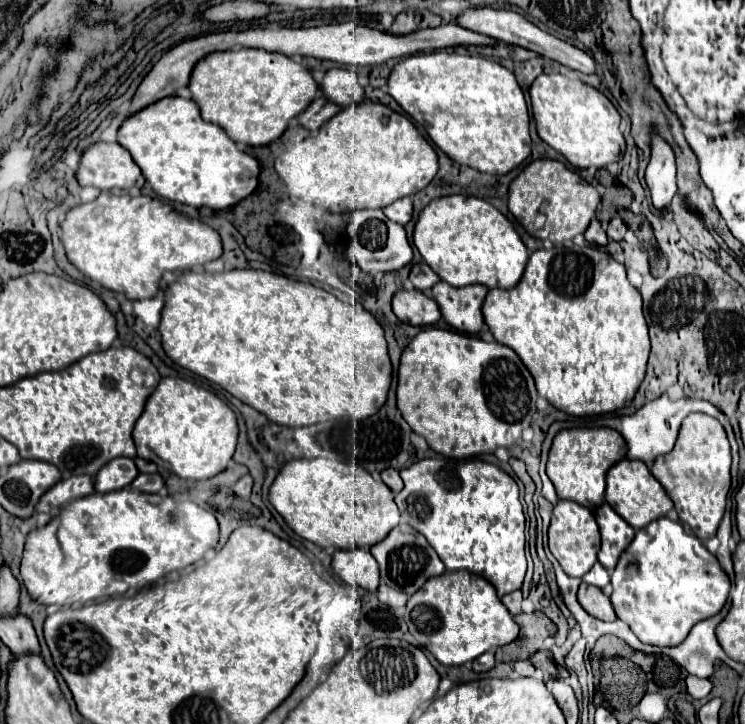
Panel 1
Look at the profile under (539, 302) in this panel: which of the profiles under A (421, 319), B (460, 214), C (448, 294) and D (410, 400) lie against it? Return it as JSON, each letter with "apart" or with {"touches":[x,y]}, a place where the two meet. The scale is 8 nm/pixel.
{"A":"apart","B":{"touches":[519,278]},"C":{"touches":[481,310]},"D":{"touches":[523,364]}}

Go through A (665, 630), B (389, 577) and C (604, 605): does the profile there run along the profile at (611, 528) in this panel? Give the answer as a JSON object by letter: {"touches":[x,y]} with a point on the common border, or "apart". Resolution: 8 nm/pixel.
{"A":{"touches":[624,551]},"B":"apart","C":"apart"}

